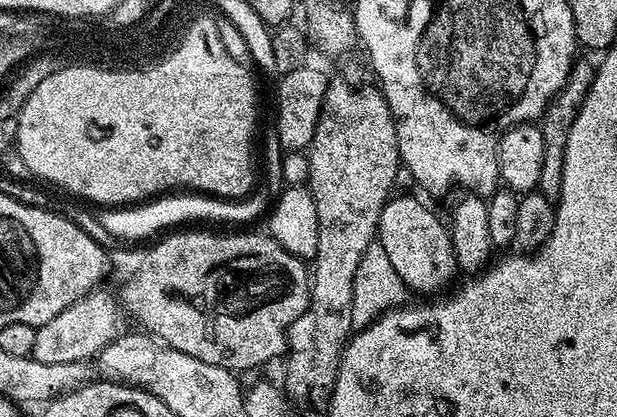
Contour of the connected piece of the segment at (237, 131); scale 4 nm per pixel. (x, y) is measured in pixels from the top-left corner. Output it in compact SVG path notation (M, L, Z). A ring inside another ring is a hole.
M205 19L204 26L198 30L193 30L190 42L185 42L184 48L180 48L180 52L176 52L176 56L172 56L172 60L168 60L168 64L164 64L160 68L156 68L156 72L151 74L145 74L144 76L120 76L117 72L92 72L92 68L83 68L82 70L73 69L70 71L54 71L48 78L43 79L39 83L38 87L29 98L26 100L25 105L22 106L19 115L16 116L18 122L18 138L16 139L16 148L20 152L22 162L26 162L26 166L32 171L33 177L39 178L41 176L44 180L49 180L52 184L57 184L60 188L65 188L68 192L73 192L76 196L81 196L84 200L93 200L96 206L131 206L137 202L147 201L149 198L159 197L161 194L171 193L173 190L195 190L197 193L207 194L211 197L221 198L243 198L249 195L253 191L254 185L252 185L252 147L254 147L254 140L248 136L248 132L253 135L257 135L258 124L252 121L252 87L257 84L254 76L248 73L249 69L245 65L239 64L230 58L226 52L222 41L218 36L218 26L215 19Z

